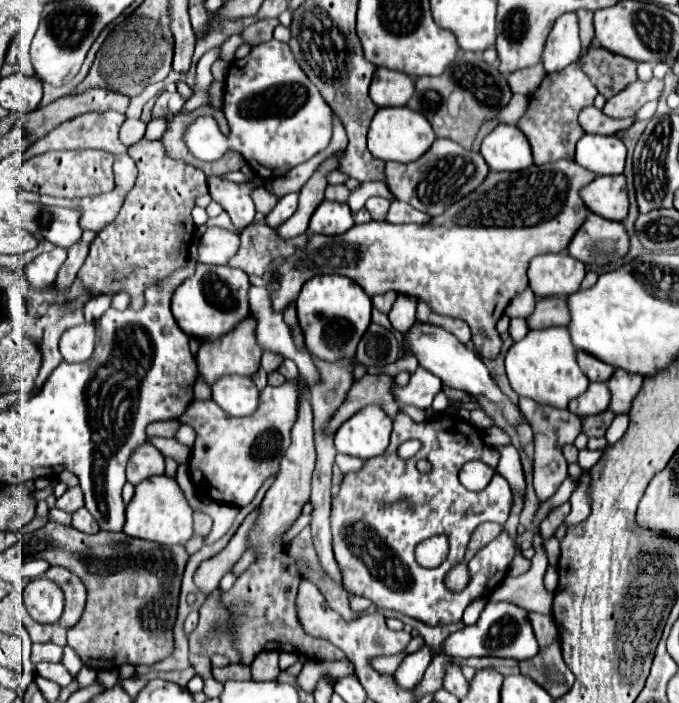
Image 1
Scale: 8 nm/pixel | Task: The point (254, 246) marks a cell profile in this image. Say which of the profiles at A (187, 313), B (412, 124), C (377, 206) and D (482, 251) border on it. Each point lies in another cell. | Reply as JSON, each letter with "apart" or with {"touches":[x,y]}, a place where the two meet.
{"A":{"touches":[239,269]},"B":"apart","C":"apart","D":{"touches":[302,247]}}

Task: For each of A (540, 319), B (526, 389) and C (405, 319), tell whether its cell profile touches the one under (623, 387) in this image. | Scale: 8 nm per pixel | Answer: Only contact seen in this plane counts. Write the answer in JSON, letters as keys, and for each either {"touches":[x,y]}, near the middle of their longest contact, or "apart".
{"A":"apart","B":"apart","C":"apart"}

